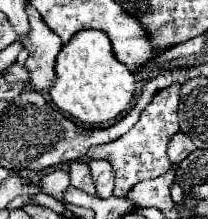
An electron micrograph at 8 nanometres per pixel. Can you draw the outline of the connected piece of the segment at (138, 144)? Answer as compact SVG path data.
M174 83L158 91L154 99L148 103L148 107L140 113L138 123L128 133L106 145L96 145L92 147L92 151L88 151L90 159L106 159L112 165L116 173L116 187L114 187L116 197L124 197L130 191L130 187L136 185L138 181L154 179L172 169L172 163L166 155L166 145L168 139L178 131L178 117L176 117L178 101L180 101L180 83Z

